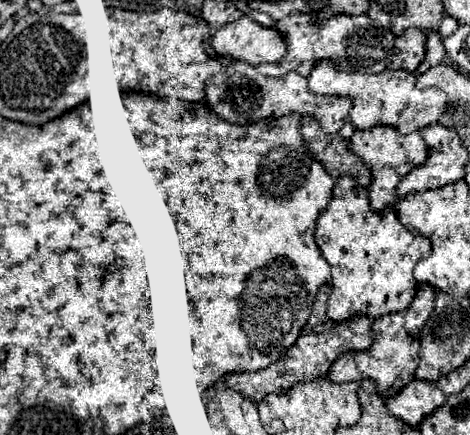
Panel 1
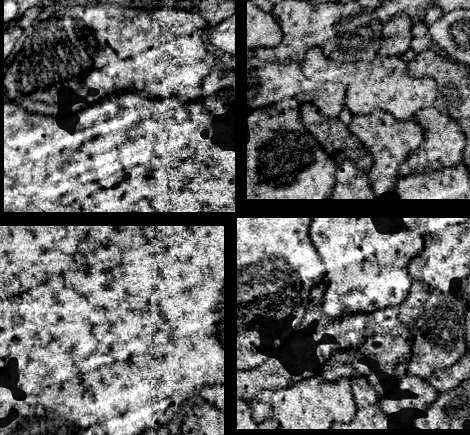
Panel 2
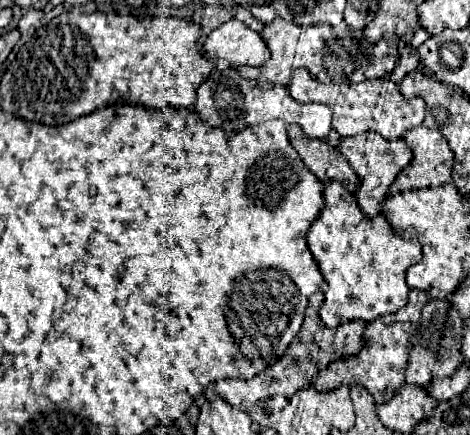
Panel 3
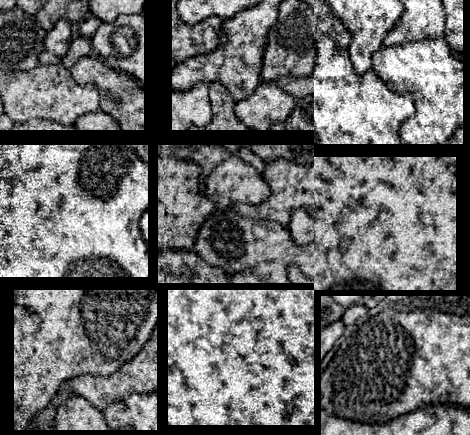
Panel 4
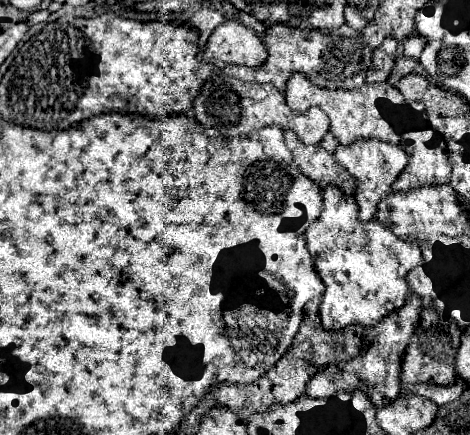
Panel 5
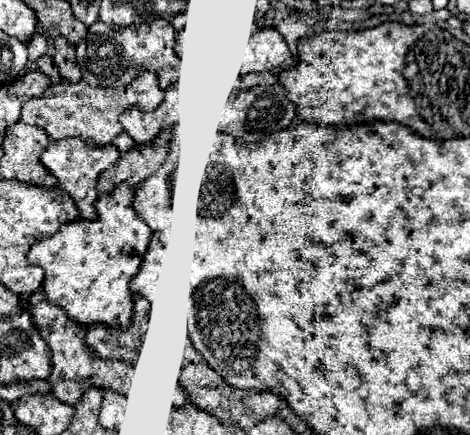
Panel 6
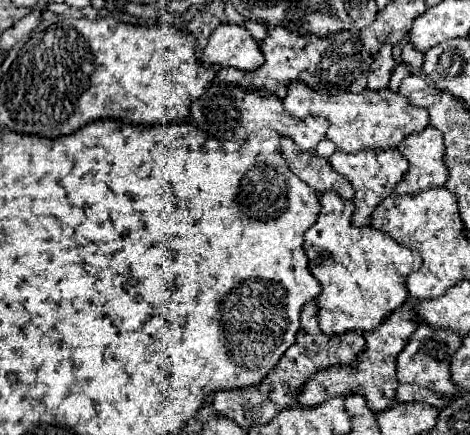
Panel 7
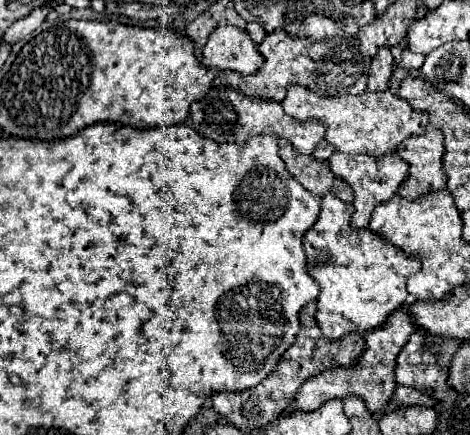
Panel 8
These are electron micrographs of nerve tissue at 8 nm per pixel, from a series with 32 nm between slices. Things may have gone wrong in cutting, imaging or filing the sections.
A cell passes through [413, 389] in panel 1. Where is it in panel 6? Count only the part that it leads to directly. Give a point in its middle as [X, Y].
[49, 418]

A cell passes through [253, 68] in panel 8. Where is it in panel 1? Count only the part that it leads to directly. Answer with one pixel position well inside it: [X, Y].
[243, 40]

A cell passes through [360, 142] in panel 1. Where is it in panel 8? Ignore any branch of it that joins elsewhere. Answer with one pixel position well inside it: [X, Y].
[373, 182]

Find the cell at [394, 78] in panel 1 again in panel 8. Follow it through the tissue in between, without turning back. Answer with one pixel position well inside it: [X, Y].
[376, 124]

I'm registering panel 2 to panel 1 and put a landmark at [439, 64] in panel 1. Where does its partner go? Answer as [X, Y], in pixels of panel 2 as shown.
[428, 49]

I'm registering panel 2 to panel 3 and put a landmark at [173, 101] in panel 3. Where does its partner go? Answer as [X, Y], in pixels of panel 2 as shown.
[177, 95]

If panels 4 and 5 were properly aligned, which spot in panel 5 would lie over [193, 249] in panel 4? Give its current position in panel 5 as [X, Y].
[192, 111]

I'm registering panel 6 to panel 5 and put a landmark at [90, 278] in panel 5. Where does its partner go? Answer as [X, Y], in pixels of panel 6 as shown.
[394, 282]

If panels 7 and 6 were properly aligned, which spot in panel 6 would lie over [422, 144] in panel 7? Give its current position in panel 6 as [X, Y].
[26, 139]

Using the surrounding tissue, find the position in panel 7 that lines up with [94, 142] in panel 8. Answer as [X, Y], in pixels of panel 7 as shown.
[94, 142]

